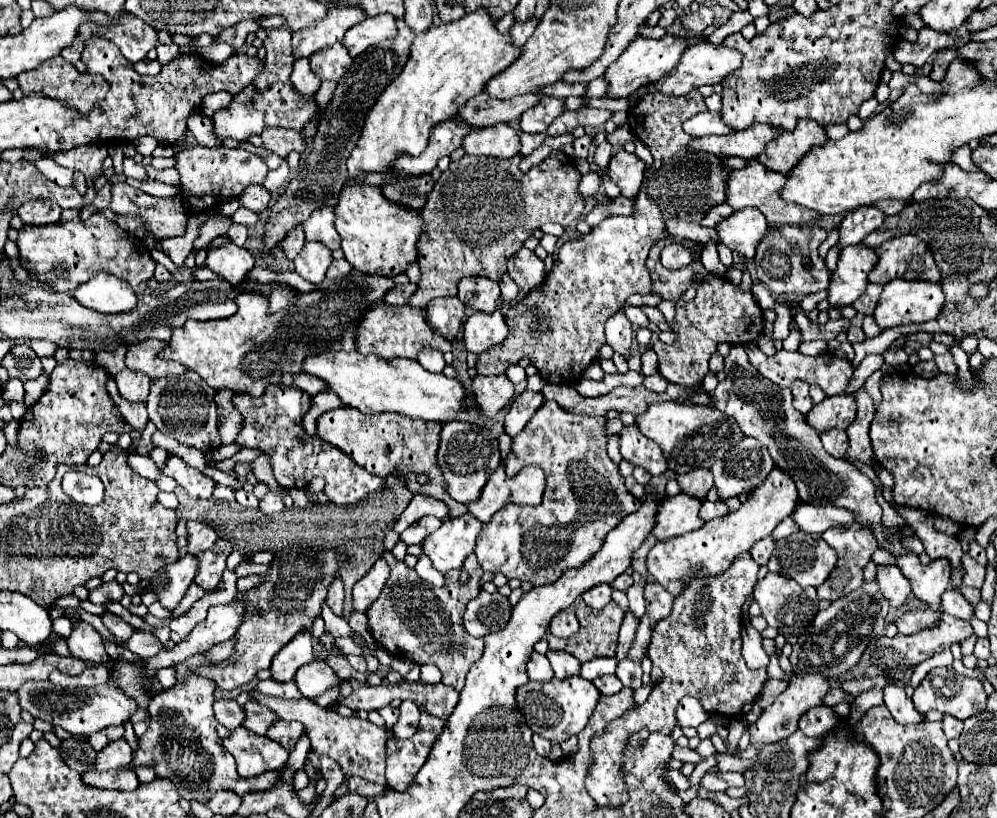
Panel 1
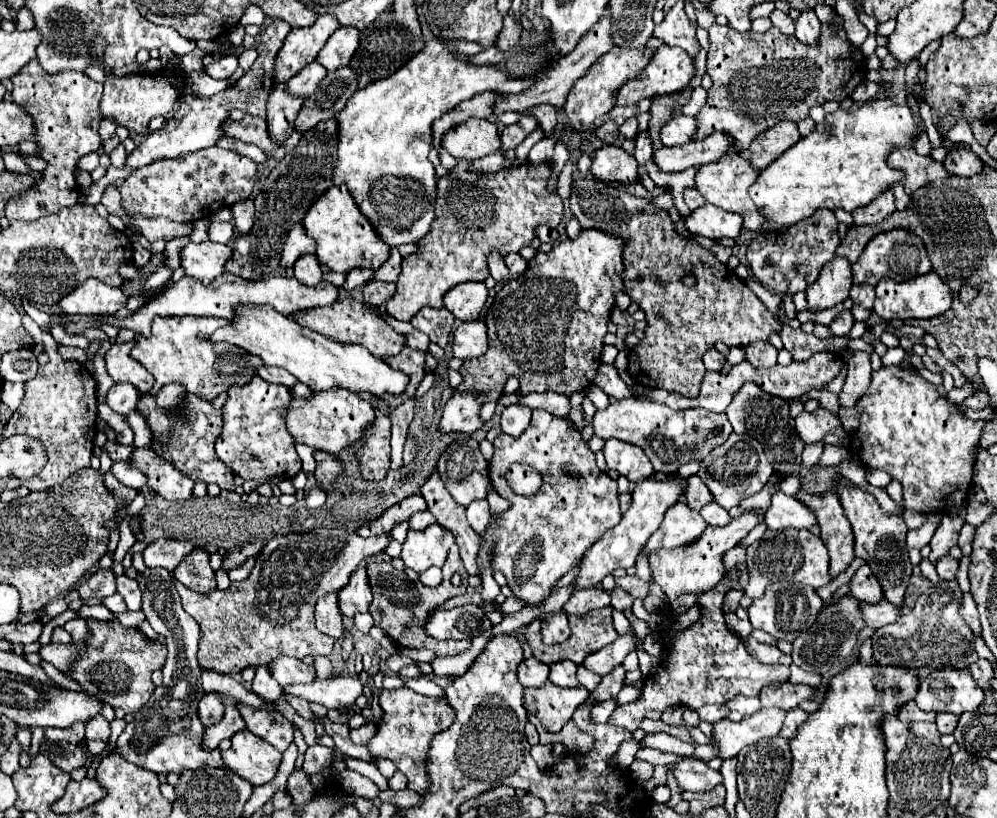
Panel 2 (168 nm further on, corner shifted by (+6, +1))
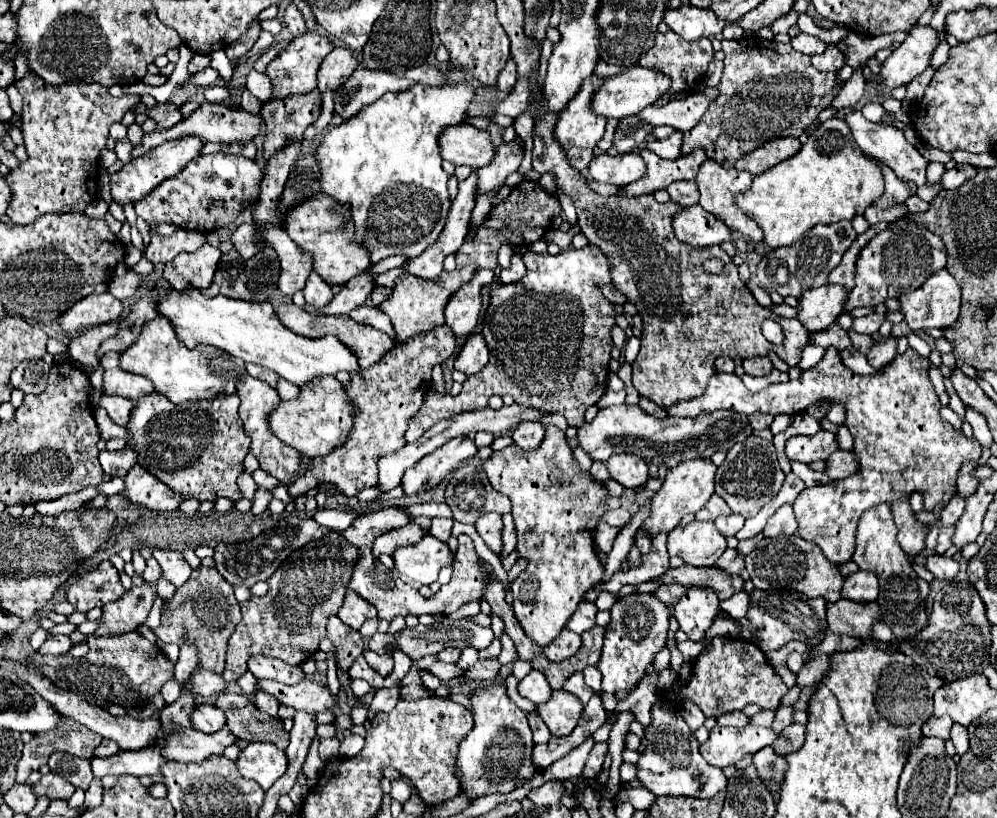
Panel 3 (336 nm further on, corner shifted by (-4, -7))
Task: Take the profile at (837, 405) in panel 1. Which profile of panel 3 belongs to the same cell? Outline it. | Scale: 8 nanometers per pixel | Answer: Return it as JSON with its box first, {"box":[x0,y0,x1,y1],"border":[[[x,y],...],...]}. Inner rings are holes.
{"box":[785,430,837,464],"border":[[[819,430],[813,436],[793,436],[785,442],[785,454],[789,460],[803,464],[825,460],[837,450],[837,438],[833,432]]]}

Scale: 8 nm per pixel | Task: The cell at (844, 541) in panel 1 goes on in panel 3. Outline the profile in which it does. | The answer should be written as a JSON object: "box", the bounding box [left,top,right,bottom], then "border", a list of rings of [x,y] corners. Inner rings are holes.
{"box":[667,346,981,564],"border":[[[831,346],[825,350],[823,358],[813,368],[801,372],[799,380],[789,380],[785,384],[771,384],[759,394],[749,392],[739,376],[715,372],[711,376],[709,386],[703,392],[703,396],[687,400],[687,402],[679,402],[679,406],[671,406],[671,410],[667,410],[667,414],[669,416],[699,416],[701,412],[713,412],[717,408],[731,408],[731,410],[735,410],[739,414],[747,414],[747,416],[755,414],[755,412],[777,416],[777,414],[805,412],[811,404],[817,404],[823,400],[829,400],[831,404],[843,404],[845,406],[845,422],[843,424],[849,428],[849,432],[853,436],[853,452],[857,456],[859,470],[857,470],[857,474],[853,474],[849,478],[833,480],[829,484],[819,484],[813,488],[805,488],[799,494],[799,498],[793,504],[797,524],[799,524],[797,534],[803,540],[817,544],[829,562],[843,564],[843,562],[851,560],[851,556],[855,552],[857,522],[859,522],[861,514],[865,510],[885,502],[891,506],[891,512],[895,516],[895,526],[899,530],[897,542],[901,544],[901,548],[905,550],[907,556],[917,556],[925,550],[925,536],[927,536],[929,528],[921,526],[915,520],[915,512],[909,506],[909,496],[913,492],[921,492],[925,498],[925,510],[931,512],[939,502],[949,502],[953,498],[955,478],[957,478],[961,464],[967,460],[981,458],[981,446],[975,440],[967,440],[949,422],[945,422],[941,418],[941,414],[939,414],[941,404],[939,404],[939,398],[937,398],[933,384],[929,380],[929,368],[931,368],[929,358],[923,358],[913,348],[907,348],[905,354],[899,354],[881,372],[871,374],[871,376],[861,376],[861,374],[855,374],[853,370],[849,370],[841,360],[839,350]]]}

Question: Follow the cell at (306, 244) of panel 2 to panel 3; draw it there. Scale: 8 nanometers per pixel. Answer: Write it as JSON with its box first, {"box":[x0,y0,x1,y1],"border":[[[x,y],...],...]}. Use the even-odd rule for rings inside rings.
{"box":[265,224,311,296],"border":[[[266,224],[265,225],[266,242],[271,242],[271,246],[277,250],[279,264],[281,264],[281,274],[279,274],[279,284],[277,288],[285,296],[293,296],[295,292],[303,290],[307,276],[311,270],[307,270],[307,262],[311,262],[291,238],[283,232],[283,228]]]}

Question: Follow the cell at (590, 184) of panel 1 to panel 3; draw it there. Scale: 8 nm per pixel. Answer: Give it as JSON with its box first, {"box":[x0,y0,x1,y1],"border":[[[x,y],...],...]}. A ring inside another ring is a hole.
{"box":[553,76,605,172],"border":[[[589,76],[587,82],[583,82],[579,94],[575,94],[575,98],[563,110],[563,114],[559,114],[557,124],[555,124],[555,132],[553,132],[555,140],[565,150],[569,164],[579,172],[585,172],[585,168],[589,166],[589,162],[593,158],[593,148],[597,146],[597,142],[603,138],[603,132],[605,132],[605,118],[591,114],[591,94],[599,82],[603,82],[603,78],[597,78],[597,76]]]}

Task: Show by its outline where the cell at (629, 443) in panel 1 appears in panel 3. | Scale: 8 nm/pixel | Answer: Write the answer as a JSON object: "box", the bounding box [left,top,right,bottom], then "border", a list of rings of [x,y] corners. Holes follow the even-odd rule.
{"box":[605,454,649,488],"border":[[[613,454],[605,462],[605,466],[609,470],[609,476],[625,488],[637,488],[649,478],[647,464],[643,462],[643,458],[633,454]]]}

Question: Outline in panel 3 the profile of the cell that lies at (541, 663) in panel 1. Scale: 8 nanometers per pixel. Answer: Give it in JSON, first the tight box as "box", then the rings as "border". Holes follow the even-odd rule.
{"box":[519,670,551,704],"border":[[[531,670],[521,682],[519,682],[519,694],[533,704],[543,704],[551,698],[551,686],[547,686],[547,678],[539,674],[539,670]]]}

